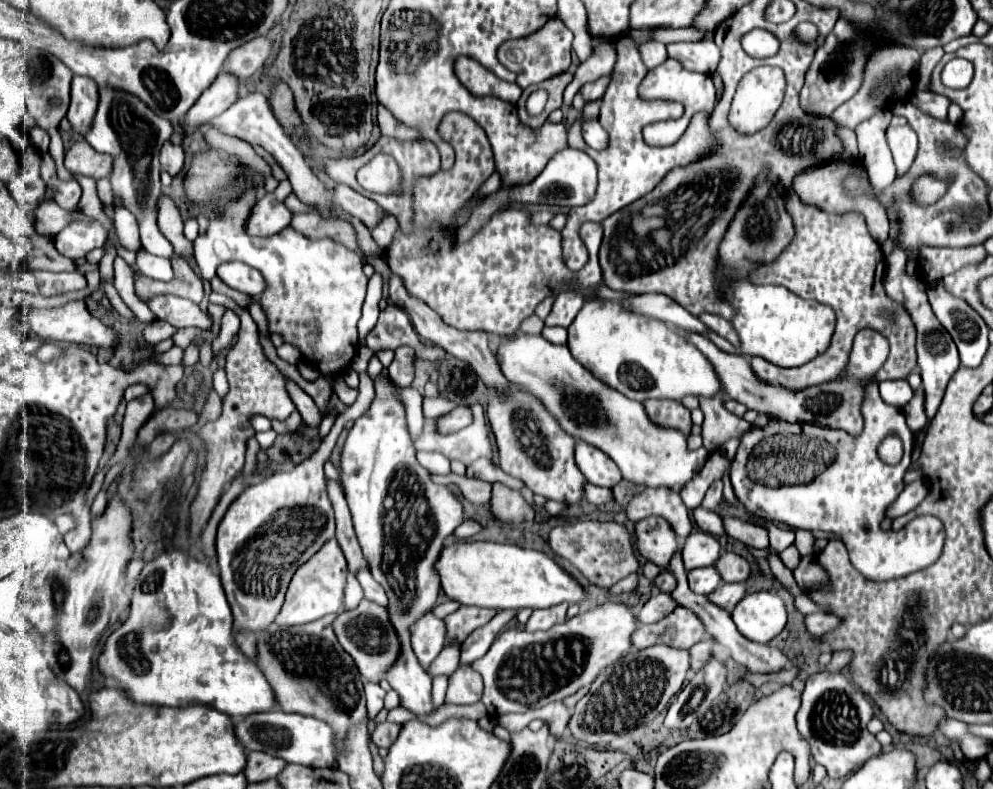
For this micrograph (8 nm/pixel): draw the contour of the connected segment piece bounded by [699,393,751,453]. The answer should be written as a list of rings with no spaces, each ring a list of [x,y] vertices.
[[[717,393],[717,397],[699,397],[699,407],[705,413],[703,421],[703,447],[713,453],[717,451],[729,437],[741,437],[751,423],[743,421],[741,417],[727,413],[723,407],[725,393]]]

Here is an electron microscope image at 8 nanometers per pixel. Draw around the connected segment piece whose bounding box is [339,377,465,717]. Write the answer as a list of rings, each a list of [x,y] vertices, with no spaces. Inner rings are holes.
[[[389,377],[375,379],[377,395],[371,407],[349,429],[341,451],[339,473],[355,533],[365,557],[369,557],[371,575],[385,587],[393,627],[401,633],[401,641],[405,641],[397,665],[389,669],[385,679],[399,693],[401,705],[421,717],[433,713],[437,707],[431,701],[431,677],[417,665],[417,657],[409,649],[409,625],[425,609],[435,607],[441,589],[435,563],[445,539],[465,521],[465,513],[461,497],[447,485],[437,485],[431,473],[419,465],[407,431],[403,403],[393,397],[395,389],[397,385]]]

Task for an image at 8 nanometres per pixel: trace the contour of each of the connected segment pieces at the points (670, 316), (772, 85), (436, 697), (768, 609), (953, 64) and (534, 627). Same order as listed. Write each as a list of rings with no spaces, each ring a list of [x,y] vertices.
[[[659,293],[637,295],[633,299],[633,313],[661,319],[661,321],[675,325],[689,333],[705,333],[707,331],[707,327],[697,317],[693,317],[687,309],[683,309],[677,301],[673,301],[665,295],[659,295]]]
[[[755,67],[753,71],[749,71],[737,85],[737,93],[733,97],[729,113],[731,125],[737,127],[737,131],[741,133],[755,133],[755,129],[765,127],[781,107],[785,97],[785,87],[787,87],[785,73],[779,67]]]
[[[435,677],[433,679],[433,701],[437,701],[437,705],[443,705],[445,691],[447,691],[447,677]]]
[[[773,591],[745,595],[733,609],[733,621],[747,639],[769,643],[783,631],[787,623],[785,603]]]
[[[951,59],[943,73],[941,73],[941,79],[947,87],[953,87],[953,89],[963,89],[969,85],[973,77],[973,65],[965,59]]]
[[[557,605],[553,609],[535,609],[525,625],[525,631],[547,631],[553,625],[563,623],[567,607],[569,605]]]

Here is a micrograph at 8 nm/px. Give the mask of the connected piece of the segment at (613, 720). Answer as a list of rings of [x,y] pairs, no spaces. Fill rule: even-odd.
[[[653,645],[647,649],[633,649],[623,659],[607,667],[589,687],[589,693],[575,705],[569,721],[569,733],[575,741],[585,745],[609,745],[607,741],[619,737],[619,733],[633,731],[651,723],[661,715],[671,699],[681,691],[685,675],[689,671],[689,651],[673,649],[667,645]]]

